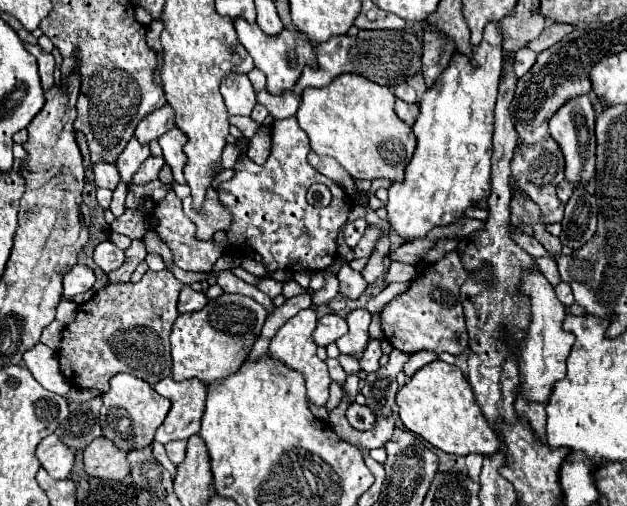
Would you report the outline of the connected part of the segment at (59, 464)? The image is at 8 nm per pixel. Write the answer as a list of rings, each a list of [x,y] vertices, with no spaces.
[[[50,434],[44,438],[38,448],[36,448],[36,458],[40,466],[54,478],[54,480],[64,480],[68,478],[72,464],[74,464],[74,452],[64,448],[58,436]]]

